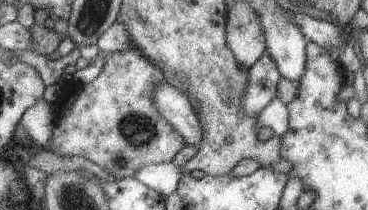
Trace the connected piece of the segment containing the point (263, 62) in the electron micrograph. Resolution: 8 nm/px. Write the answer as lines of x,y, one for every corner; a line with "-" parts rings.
266,51
264,56
261,56
261,59
249,69
249,84
245,86
245,98
241,110
247,116
258,116
277,95
281,77
273,56

